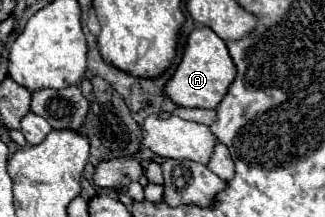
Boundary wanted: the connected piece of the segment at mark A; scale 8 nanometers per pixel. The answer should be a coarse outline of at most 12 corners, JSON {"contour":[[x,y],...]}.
{"contour":[[194,28],[164,94],[216,108],[236,76],[222,38]]}

